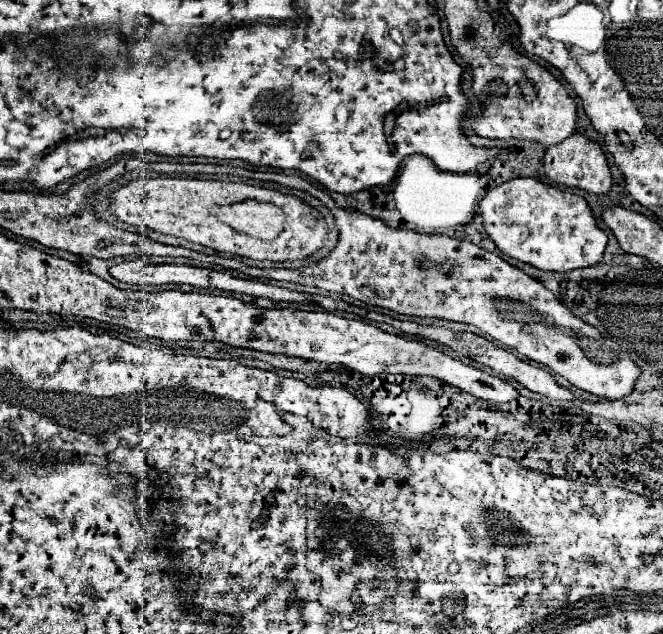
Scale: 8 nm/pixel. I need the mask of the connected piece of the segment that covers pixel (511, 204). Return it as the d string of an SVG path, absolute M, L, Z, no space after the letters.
M514 178L490 190L480 202L484 228L500 252L540 270L570 272L602 260L608 236L599 228L587 201L536 178Z

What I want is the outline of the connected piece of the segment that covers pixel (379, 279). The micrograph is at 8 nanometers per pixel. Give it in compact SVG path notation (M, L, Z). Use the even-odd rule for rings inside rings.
M154 162L152 166L158 174L232 174L252 178L256 182L276 182L280 186L308 192L334 214L338 244L328 254L328 258L298 270L260 270L246 266L244 274L252 278L314 286L326 292L346 294L372 306L406 316L444 318L474 324L486 336L564 376L572 386L606 400L618 400L632 394L638 378L642 376L642 370L634 364L628 352L624 352L616 342L604 338L594 326L576 318L560 302L560 298L546 290L538 280L530 278L520 268L510 266L498 254L482 250L472 242L452 240L448 236L420 236L412 230L392 230L384 222L366 214L344 212L322 188L300 176L252 172L238 166L220 164ZM446 262L452 264L448 270L444 270Z

